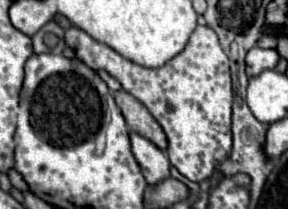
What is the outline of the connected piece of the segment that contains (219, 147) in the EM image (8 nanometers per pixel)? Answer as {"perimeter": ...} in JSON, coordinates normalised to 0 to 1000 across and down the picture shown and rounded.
{"perimeter":[[[247,124],[226,144],[226,201],[240,230],[267,249],[267,287],[295,297],[309,325],[365,325],[392,373],[406,373],[434,440],[462,450],[503,517],[531,545],[580,651],[580,756],[594,794],[622,813],[663,871],[705,871],[740,842],[747,804],[802,746],[802,498],[809,498],[809,431],[802,431],[802,354],[795,354],[795,287],[753,191],[753,163],[726,124],[684,124],[663,163],[656,211],[628,258],[587,287],[559,325],[497,325],[427,268],[413,268],[378,220],[323,191],[302,153]]]}

